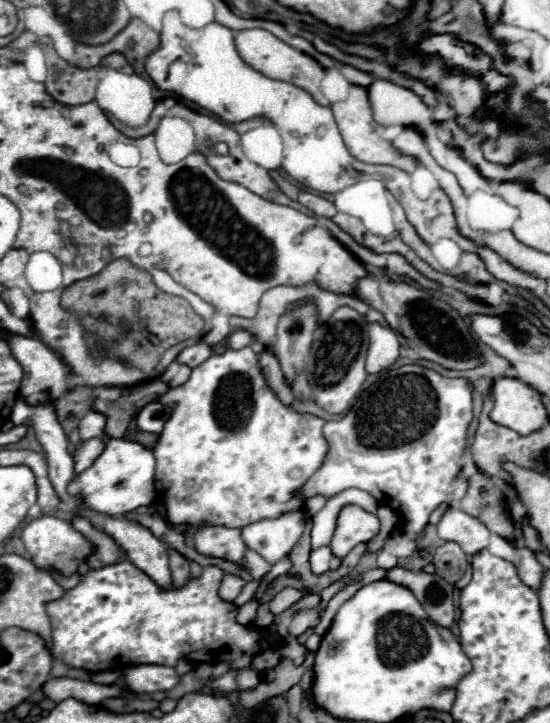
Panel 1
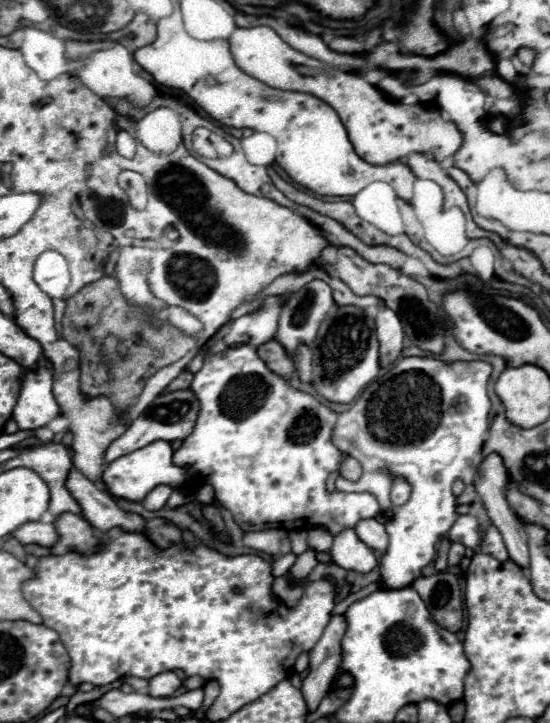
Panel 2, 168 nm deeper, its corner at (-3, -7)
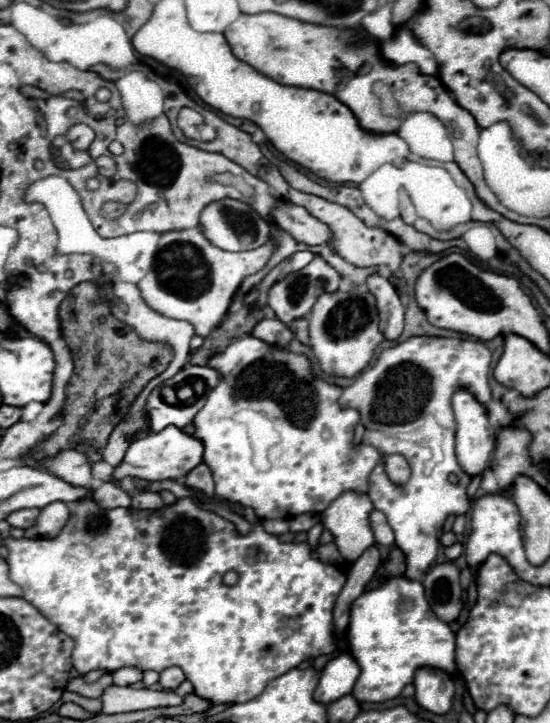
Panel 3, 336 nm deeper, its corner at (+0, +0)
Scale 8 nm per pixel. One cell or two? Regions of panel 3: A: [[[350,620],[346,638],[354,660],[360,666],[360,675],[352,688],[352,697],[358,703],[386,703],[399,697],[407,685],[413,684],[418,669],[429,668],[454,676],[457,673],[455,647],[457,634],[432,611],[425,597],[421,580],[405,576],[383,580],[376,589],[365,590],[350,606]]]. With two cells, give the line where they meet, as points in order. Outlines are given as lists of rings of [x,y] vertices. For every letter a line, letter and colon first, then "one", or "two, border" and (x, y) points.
A: one

